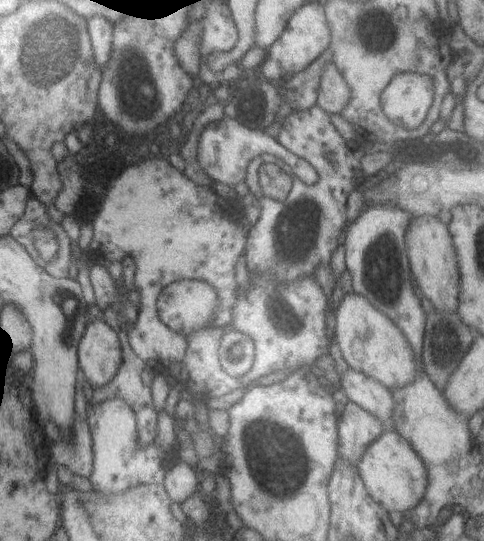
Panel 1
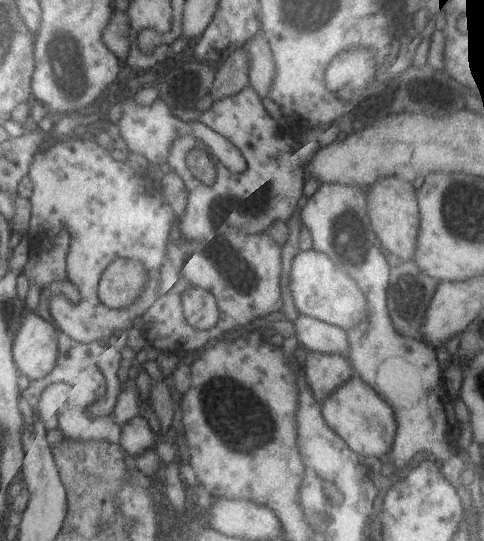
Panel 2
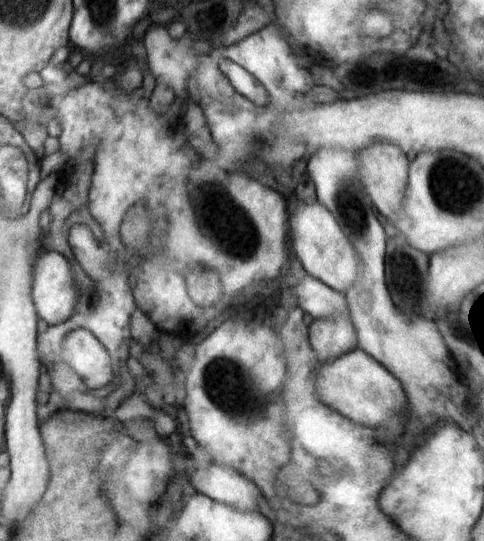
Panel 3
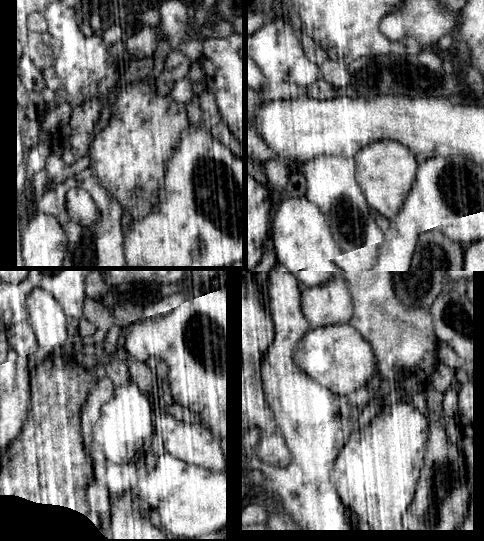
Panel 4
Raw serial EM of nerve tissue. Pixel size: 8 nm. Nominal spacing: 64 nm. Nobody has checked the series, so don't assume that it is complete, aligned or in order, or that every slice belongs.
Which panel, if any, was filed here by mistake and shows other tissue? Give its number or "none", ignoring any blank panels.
none

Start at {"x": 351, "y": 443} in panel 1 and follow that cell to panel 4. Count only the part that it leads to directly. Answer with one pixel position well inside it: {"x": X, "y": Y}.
{"x": 330, "y": 306}

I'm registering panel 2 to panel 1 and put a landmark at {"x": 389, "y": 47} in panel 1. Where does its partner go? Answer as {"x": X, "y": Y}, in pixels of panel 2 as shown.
{"x": 329, "y": 18}

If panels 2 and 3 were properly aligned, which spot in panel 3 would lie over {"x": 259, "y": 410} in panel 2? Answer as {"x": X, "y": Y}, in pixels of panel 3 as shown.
{"x": 258, "y": 387}

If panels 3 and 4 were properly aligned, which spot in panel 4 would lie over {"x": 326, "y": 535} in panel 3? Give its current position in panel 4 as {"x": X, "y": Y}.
{"x": 291, "y": 500}

